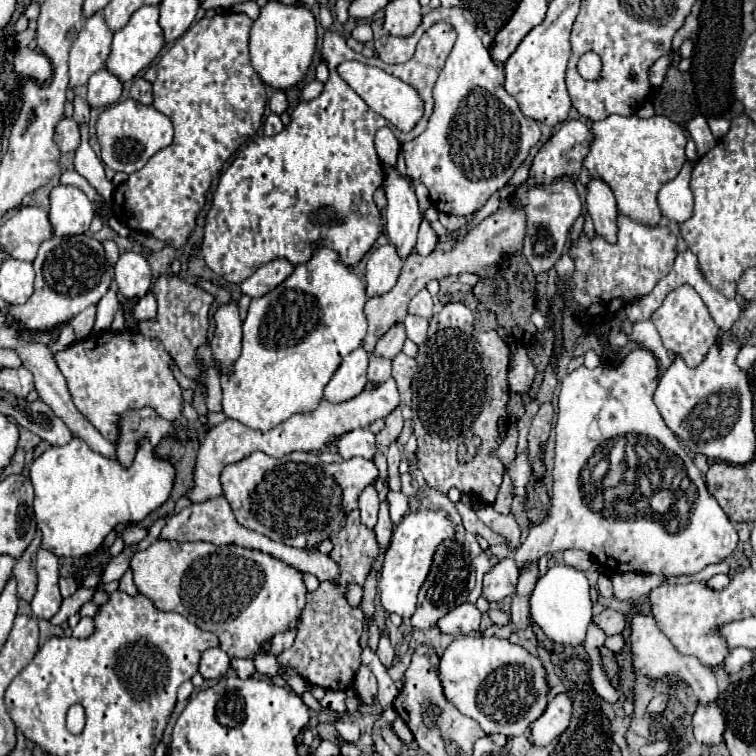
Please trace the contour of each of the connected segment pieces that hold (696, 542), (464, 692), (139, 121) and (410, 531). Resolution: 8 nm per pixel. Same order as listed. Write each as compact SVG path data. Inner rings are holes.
M634 348L630 354L622 358L622 362L616 368L598 366L594 370L588 370L580 366L572 374L568 374L562 382L560 396L558 396L558 420L556 420L556 456L554 456L554 486L552 486L552 498L550 498L550 512L546 520L538 526L534 526L524 540L524 544L514 552L514 560L518 568L522 568L526 562L536 562L542 554L554 554L568 548L586 550L592 554L602 566L610 568L612 572L650 572L650 574L664 574L664 576L680 576L680 574L696 574L704 570L708 564L722 562L726 556L730 556L738 544L738 534L720 508L720 504L708 494L706 484L698 468L694 466L692 458L686 456L684 448L676 440L676 436L668 430L662 416L658 414L656 404L652 402L652 394L658 384L658 362L654 354L646 348ZM626 434L644 434L644 436L658 436L658 442L674 452L688 476L688 484L682 490L656 490L648 498L648 510L650 512L638 512L634 506L634 486L628 482L620 482L618 486L604 486L604 484L586 484L586 478L582 478L582 470L594 456L594 452L608 440L594 440L592 436L626 436Z
M464 636L454 640L440 658L440 682L446 698L466 716L474 718L486 734L504 734L508 738L520 736L526 728L544 714L548 706L548 680L542 660L530 654L520 644L512 644L506 638L496 636Z
M128 98L120 104L116 102L102 110L96 122L96 138L102 148L104 166L112 168L114 172L134 174L136 170L142 170L156 152L172 144L174 128L172 128L170 118L160 114L154 106L144 106Z
M416 510L402 518L402 522L392 532L392 540L386 550L384 570L378 580L380 602L386 612L396 612L402 618L408 618L414 614L416 596L430 572L432 558L440 542L454 540L454 532L456 532L456 524L450 520L450 516L444 510Z

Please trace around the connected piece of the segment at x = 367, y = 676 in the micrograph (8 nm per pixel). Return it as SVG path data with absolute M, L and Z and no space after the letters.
M364 664L360 666L354 684L356 684L356 690L358 690L362 702L372 704L372 698L376 694L376 676L372 674L372 670L368 670L368 666L364 666Z

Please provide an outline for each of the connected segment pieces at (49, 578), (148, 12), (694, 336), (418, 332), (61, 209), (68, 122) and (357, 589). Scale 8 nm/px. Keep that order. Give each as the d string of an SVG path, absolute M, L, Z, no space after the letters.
M38 550L38 590L30 600L32 612L38 618L50 620L62 604L62 596L58 592L58 556L50 550Z
M142 6L132 14L130 22L122 30L114 32L114 42L110 56L106 60L106 68L110 74L116 74L120 82L130 82L138 72L142 72L146 66L152 64L162 46L164 46L164 36L158 26L158 6Z
M680 286L680 288L672 290L666 296L664 304L654 312L652 322L662 336L664 348L674 354L680 354L688 366L698 366L704 360L708 348L714 344L714 340L720 332L720 328L714 324L710 312L708 312L708 308L702 304L702 298L696 294L696 290L692 286Z
M406 316L404 326L406 326L408 338L410 338L414 344L422 346L424 340L426 340L426 332L428 332L428 320L426 320L426 318L420 318L420 316Z
M56 186L50 192L50 222L56 236L84 234L96 214L96 206L76 186Z
M62 118L56 124L54 142L62 152L74 152L80 146L80 130L78 124L72 118Z
M348 584L344 594L346 594L350 606L360 606L360 600L362 600L362 586L358 586L358 584Z

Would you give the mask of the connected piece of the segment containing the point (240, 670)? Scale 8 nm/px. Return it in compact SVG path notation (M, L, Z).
M231 659L231 667L237 672L242 679L250 678L256 669L252 659Z

